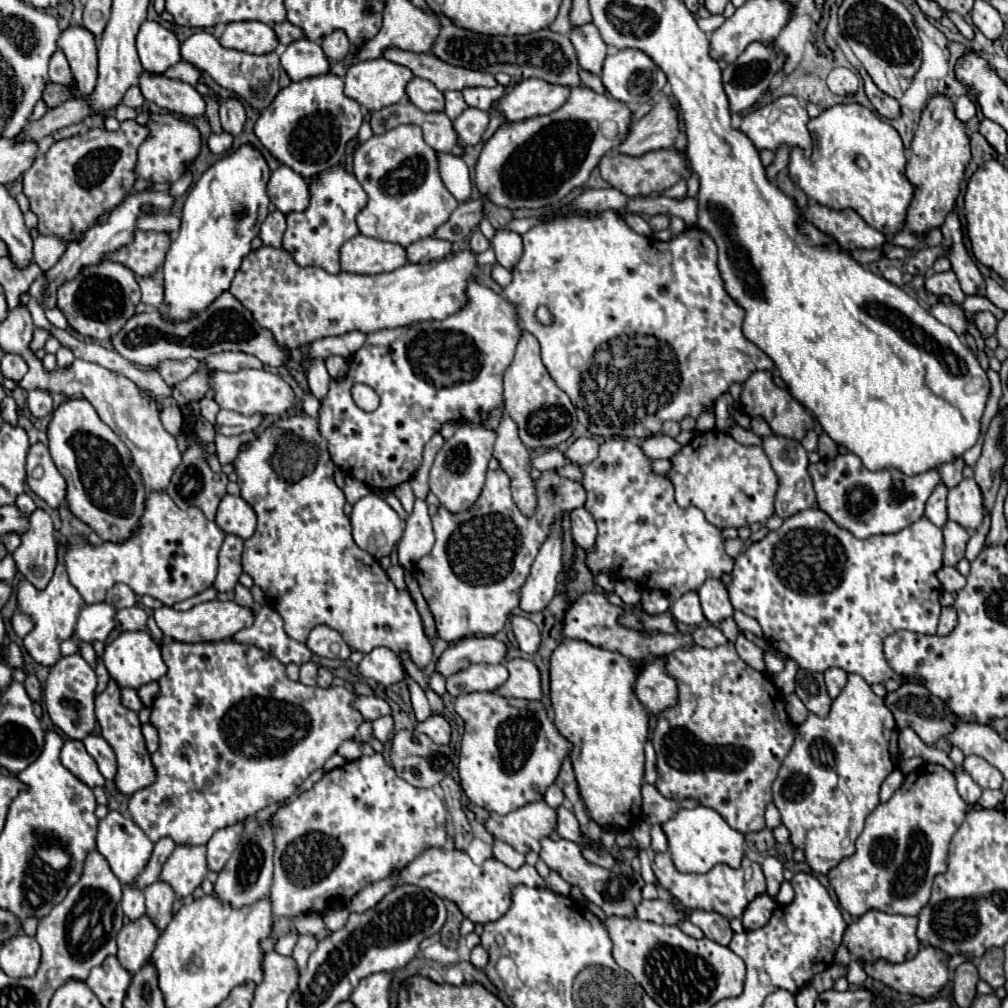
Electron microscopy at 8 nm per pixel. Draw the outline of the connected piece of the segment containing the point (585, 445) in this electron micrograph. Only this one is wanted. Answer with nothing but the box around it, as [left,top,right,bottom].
[565,437,599,467]

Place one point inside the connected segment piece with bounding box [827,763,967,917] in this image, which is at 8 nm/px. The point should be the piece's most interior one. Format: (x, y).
(904, 845)

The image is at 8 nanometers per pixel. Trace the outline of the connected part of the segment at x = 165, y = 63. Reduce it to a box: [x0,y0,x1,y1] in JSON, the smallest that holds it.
[137,21,181,73]

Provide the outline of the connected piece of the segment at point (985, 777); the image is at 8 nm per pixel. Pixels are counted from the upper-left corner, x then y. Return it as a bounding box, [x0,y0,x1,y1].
[963,757,1003,789]

